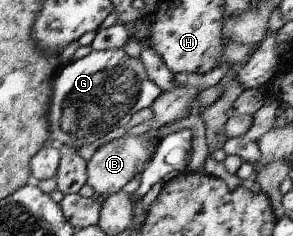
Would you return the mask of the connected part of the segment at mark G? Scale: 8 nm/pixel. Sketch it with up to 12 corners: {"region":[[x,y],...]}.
{"region":[[125,48],[54,78],[50,137],[77,149],[151,107],[161,88]]}

